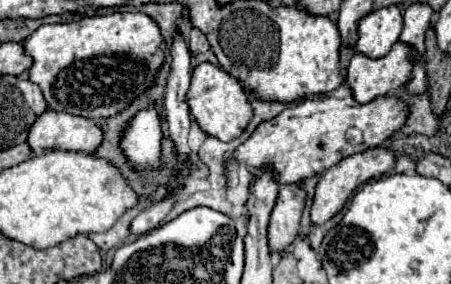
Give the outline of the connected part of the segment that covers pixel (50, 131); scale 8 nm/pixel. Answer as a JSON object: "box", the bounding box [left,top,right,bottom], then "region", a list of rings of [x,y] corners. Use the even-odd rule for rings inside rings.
{"box":[27,110,103,154],"region":[[[47,110],[31,126],[27,142],[35,154],[57,148],[93,154],[103,142],[103,130],[91,118]]]}

